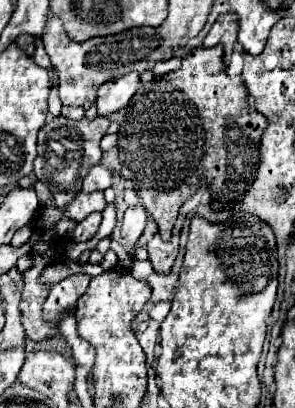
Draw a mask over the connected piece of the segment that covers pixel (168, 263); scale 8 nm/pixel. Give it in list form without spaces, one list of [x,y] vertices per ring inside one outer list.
[[[155,234],[149,242],[147,242],[147,252],[149,252],[149,260],[155,268],[155,272],[167,274],[175,262],[179,250],[179,234],[173,234],[169,242],[161,240],[159,234]]]

